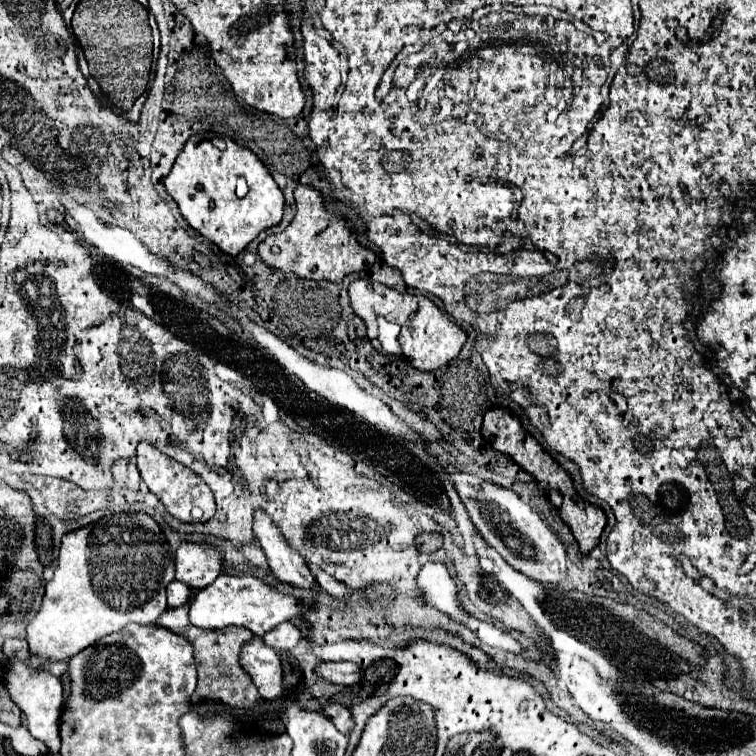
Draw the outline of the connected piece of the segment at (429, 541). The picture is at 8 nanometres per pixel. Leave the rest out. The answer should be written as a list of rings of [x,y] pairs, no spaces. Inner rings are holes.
[[[421,533],[417,535],[415,545],[423,553],[435,553],[443,545],[443,535],[441,533]]]

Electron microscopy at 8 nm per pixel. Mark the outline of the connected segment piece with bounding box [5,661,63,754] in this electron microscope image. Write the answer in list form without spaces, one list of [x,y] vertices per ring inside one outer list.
[[[15,661],[11,665],[11,669],[7,671],[5,677],[5,687],[11,695],[11,699],[15,701],[15,705],[27,715],[27,727],[31,731],[31,735],[39,741],[43,741],[47,745],[51,753],[59,753],[61,740],[57,726],[57,717],[61,713],[61,701],[63,701],[63,687],[61,681],[45,671],[31,671],[31,667],[27,667],[25,661]]]

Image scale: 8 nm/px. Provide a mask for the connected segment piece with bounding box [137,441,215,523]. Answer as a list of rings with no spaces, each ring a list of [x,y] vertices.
[[[143,441],[137,445],[137,469],[141,473],[141,479],[145,481],[145,485],[149,487],[151,493],[155,493],[167,507],[167,511],[181,519],[181,521],[207,521],[213,517],[215,513],[215,499],[211,489],[207,487],[207,483],[203,483],[203,479],[191,471],[189,467],[183,467],[179,461],[159,453],[157,447],[151,447],[151,443]]]

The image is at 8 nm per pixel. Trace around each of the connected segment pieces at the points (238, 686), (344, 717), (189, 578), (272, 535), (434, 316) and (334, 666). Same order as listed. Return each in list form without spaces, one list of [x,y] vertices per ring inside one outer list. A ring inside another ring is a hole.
[[[193,595],[189,597],[189,601],[185,605],[169,607],[157,619],[157,625],[163,625],[163,627],[171,629],[173,633],[179,633],[179,635],[187,637],[187,641],[191,641],[193,647],[195,647],[195,665],[197,665],[199,683],[197,683],[197,689],[191,697],[191,703],[199,703],[201,699],[211,699],[211,701],[221,701],[221,703],[229,705],[231,709],[251,707],[261,697],[259,697],[257,687],[253,685],[251,677],[239,665],[239,649],[247,639],[253,637],[251,631],[247,631],[245,627],[225,627],[223,631],[199,631],[199,627],[189,623],[187,607],[191,605],[191,599],[193,599]]]
[[[329,703],[323,713],[331,719],[331,723],[341,731],[341,733],[349,733],[353,729],[353,721],[351,721],[351,713],[347,707],[339,705],[339,703]]]
[[[183,541],[175,553],[175,579],[193,587],[203,589],[213,583],[225,569],[221,547],[213,543],[189,543]]]
[[[255,511],[253,533],[267,557],[269,569],[279,581],[303,589],[317,587],[307,561],[283,539],[283,533],[275,527],[275,523],[271,523],[271,517],[265,511]]]
[[[357,279],[349,285],[349,297],[353,311],[365,321],[367,325],[367,337],[371,339],[373,347],[379,349],[379,331],[377,331],[377,317],[385,317],[391,323],[397,323],[401,327],[399,341],[403,349],[403,357],[411,361],[415,369],[421,371],[435,371],[447,361],[455,359],[461,351],[461,347],[467,341],[467,333],[453,323],[429,297],[425,295],[411,295],[411,293],[399,293],[383,283],[369,283],[367,279]]]
[[[323,663],[319,667],[315,667],[315,671],[329,679],[331,683],[337,683],[337,685],[357,685],[361,683],[363,679],[363,671],[361,667],[355,667],[353,663]]]

